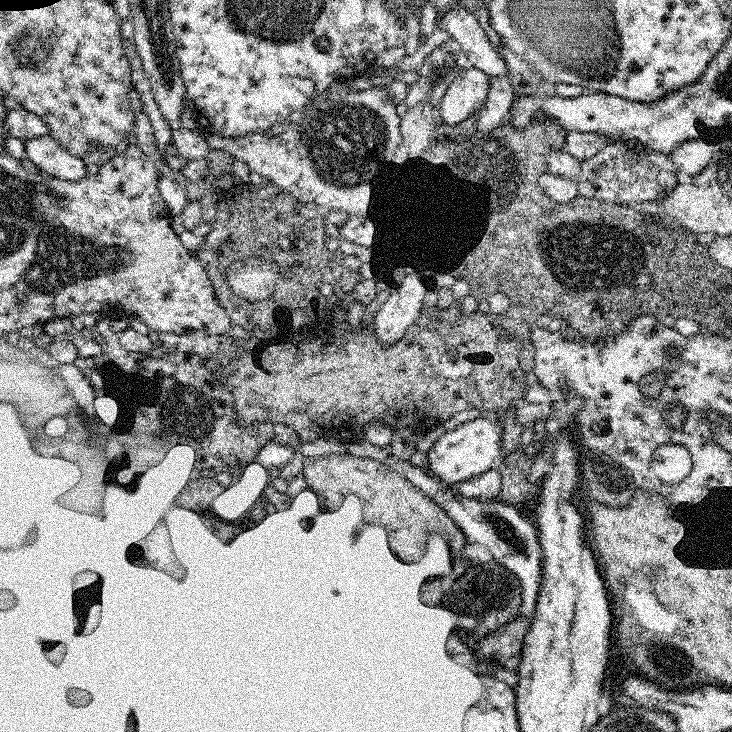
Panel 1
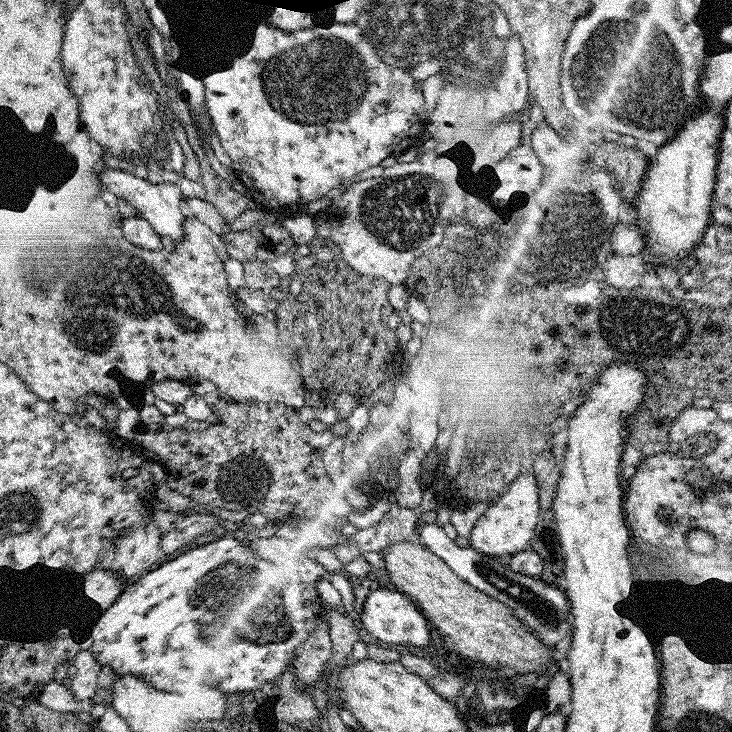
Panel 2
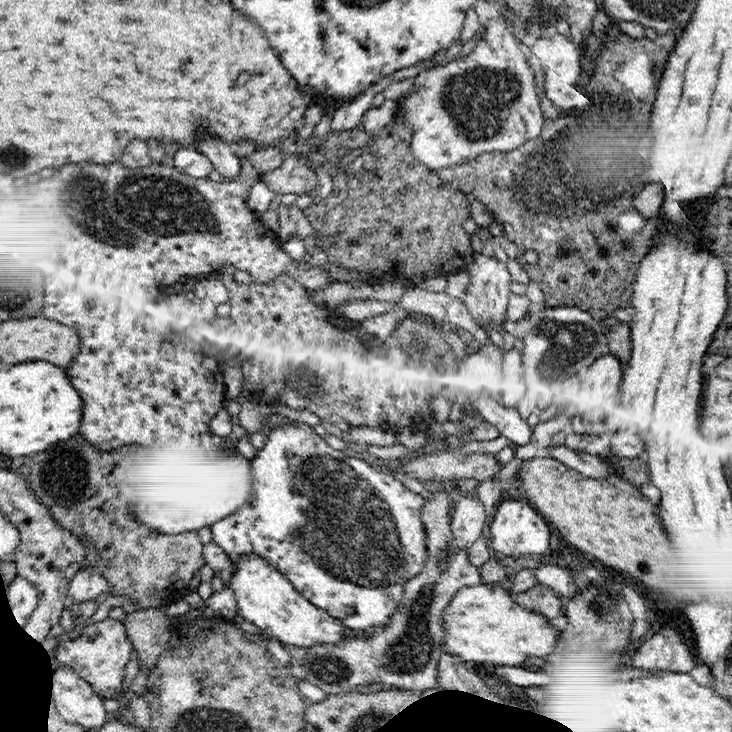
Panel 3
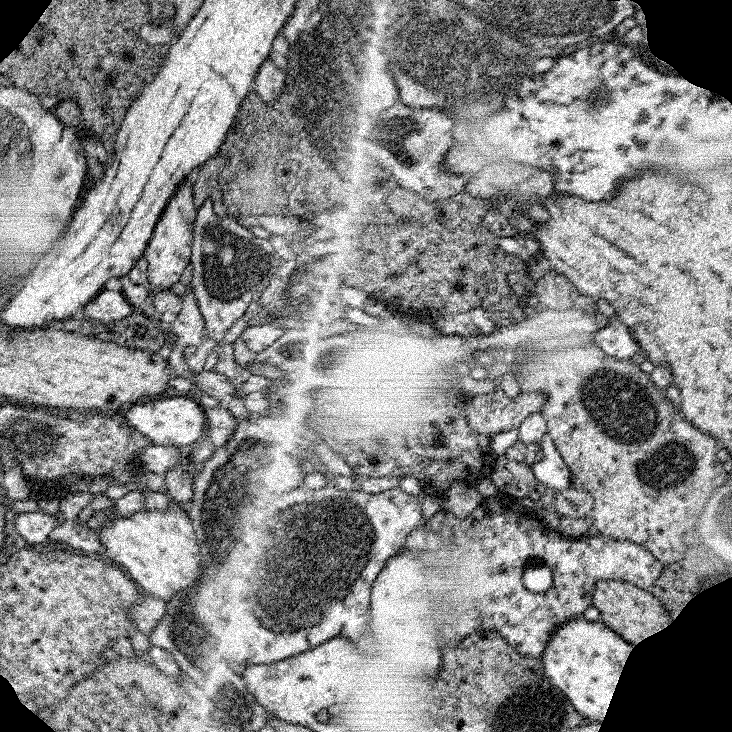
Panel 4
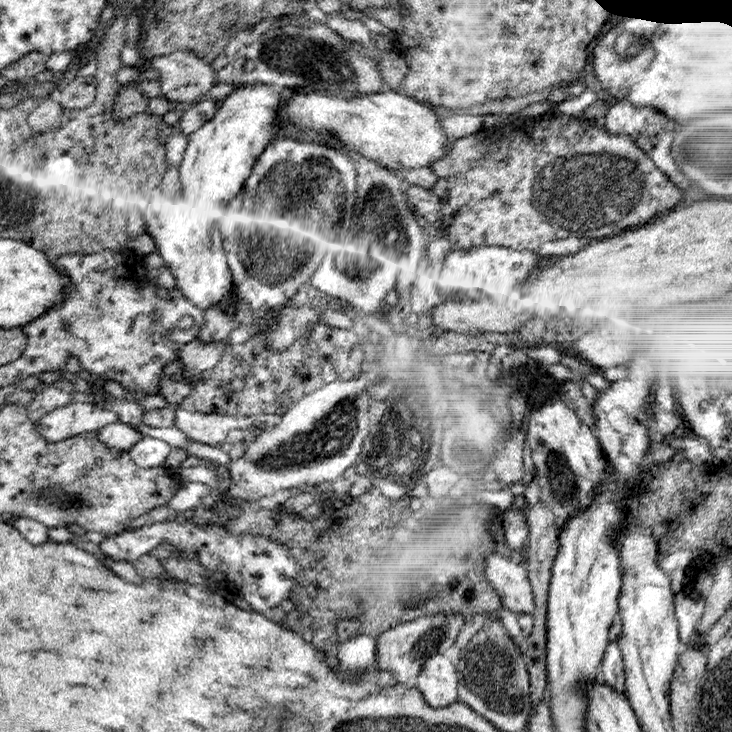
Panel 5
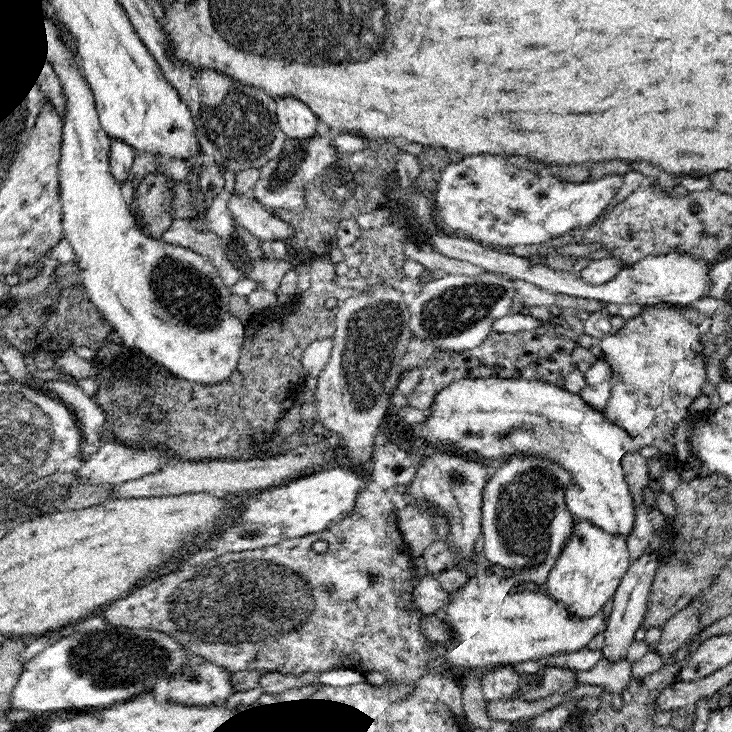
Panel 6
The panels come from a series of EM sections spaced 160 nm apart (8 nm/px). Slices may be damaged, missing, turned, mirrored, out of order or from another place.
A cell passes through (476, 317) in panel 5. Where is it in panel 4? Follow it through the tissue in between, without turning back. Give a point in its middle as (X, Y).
(216, 385)

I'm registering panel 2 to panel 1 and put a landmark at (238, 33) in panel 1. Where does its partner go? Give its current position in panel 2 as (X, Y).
(277, 110)

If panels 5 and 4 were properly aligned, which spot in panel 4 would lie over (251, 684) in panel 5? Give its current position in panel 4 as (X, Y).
(557, 189)

